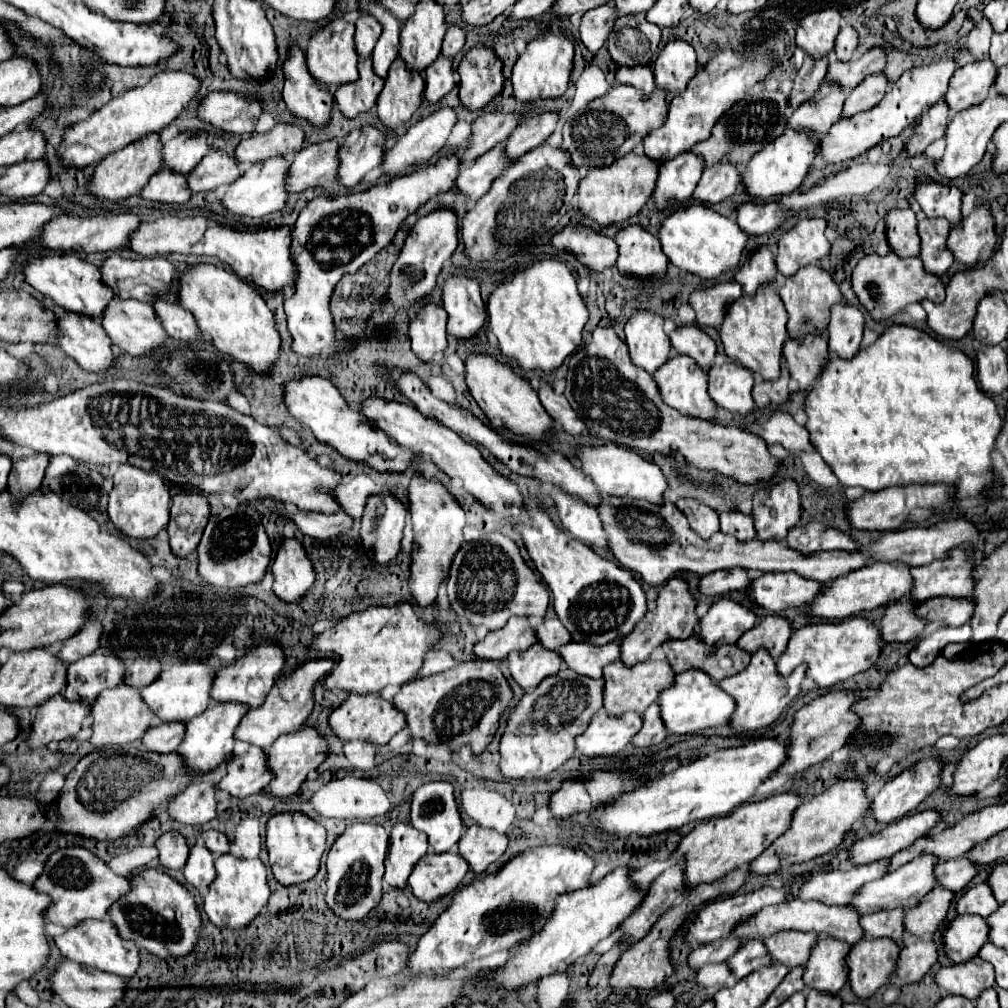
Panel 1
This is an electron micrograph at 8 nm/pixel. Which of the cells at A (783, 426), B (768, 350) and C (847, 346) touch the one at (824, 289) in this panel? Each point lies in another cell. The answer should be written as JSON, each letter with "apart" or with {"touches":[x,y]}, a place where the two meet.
{"A":"apart","B":{"touches":[786,312]},"C":{"touches":[830,316]}}

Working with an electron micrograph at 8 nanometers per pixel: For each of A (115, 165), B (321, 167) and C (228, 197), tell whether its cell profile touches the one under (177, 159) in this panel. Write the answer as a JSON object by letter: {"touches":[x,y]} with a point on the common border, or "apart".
{"A":{"touches":[161,156]},"B":"apart","C":"apart"}

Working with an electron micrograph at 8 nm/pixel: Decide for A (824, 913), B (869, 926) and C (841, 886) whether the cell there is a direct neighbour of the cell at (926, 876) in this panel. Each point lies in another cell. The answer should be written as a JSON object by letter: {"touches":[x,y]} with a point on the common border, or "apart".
{"A":{"touches":[855,909]},"B":{"touches":[885,909]},"C":{"touches":[866,883]}}

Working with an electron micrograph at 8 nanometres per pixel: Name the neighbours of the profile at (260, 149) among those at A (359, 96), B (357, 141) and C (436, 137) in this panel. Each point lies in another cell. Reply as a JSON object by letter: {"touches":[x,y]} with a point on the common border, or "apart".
{"A":"apart","B":"apart","C":"apart"}

